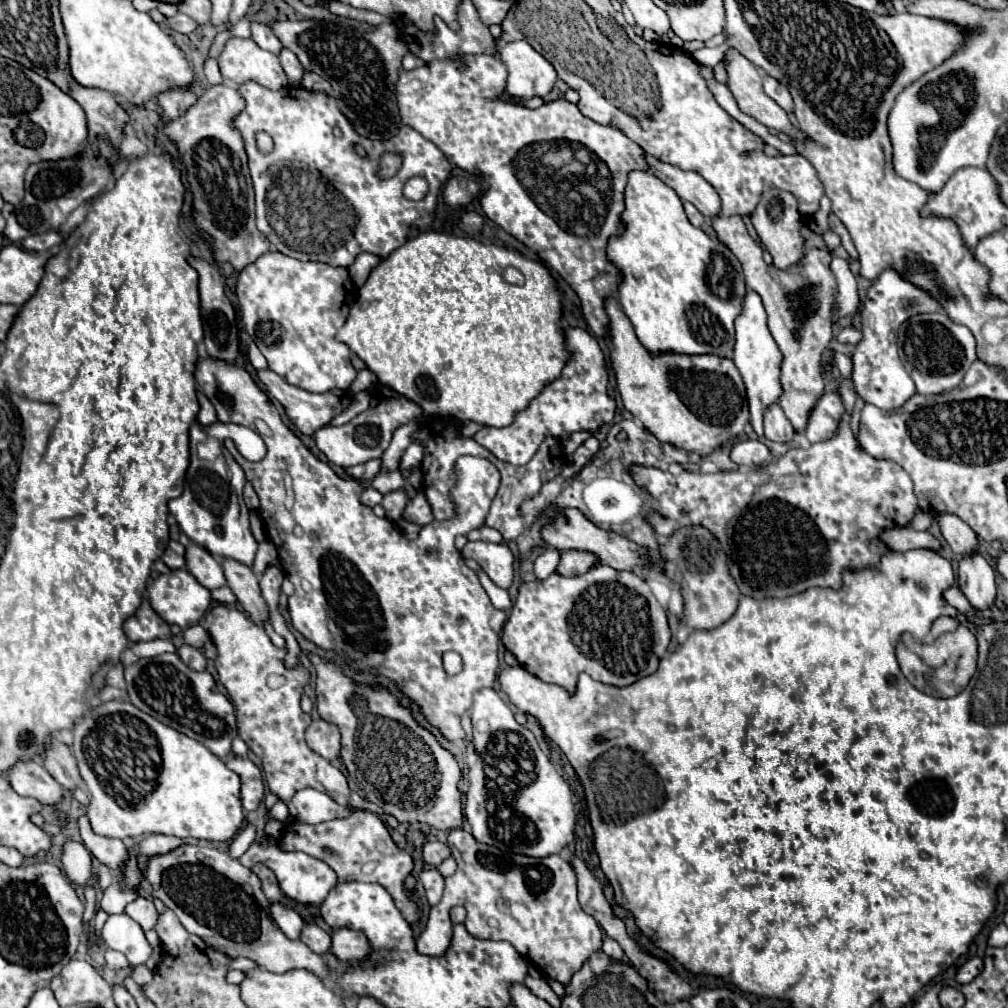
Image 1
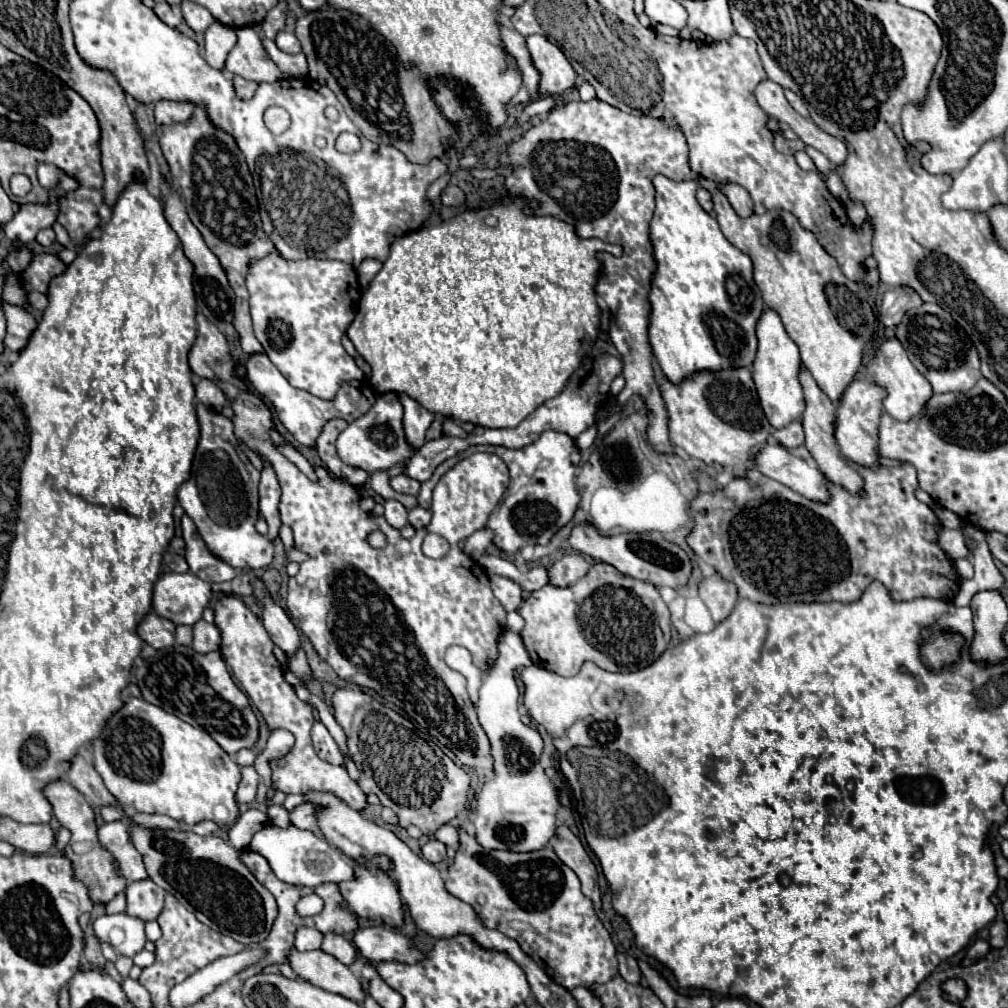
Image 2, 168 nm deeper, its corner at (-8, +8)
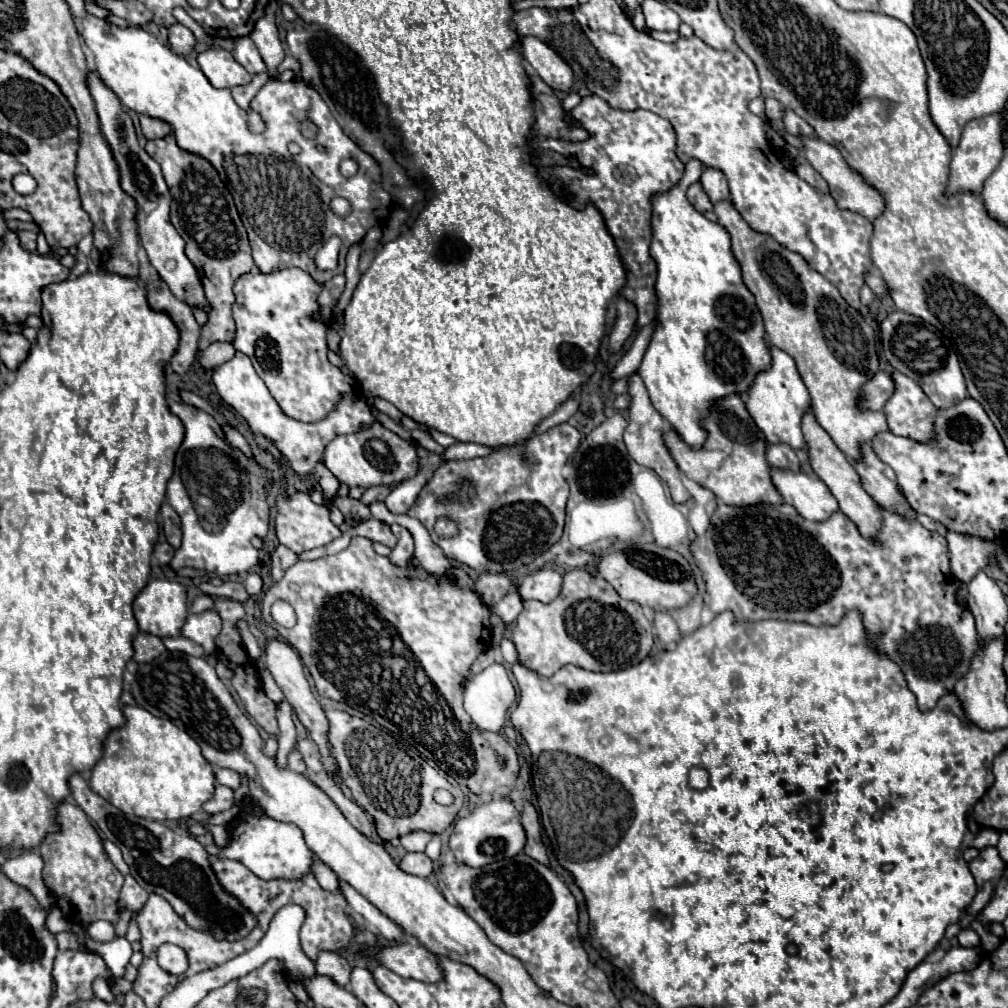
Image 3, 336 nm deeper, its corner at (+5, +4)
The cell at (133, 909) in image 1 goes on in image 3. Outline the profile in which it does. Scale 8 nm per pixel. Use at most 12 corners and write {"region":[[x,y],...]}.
{"region":[[128,874],[120,894],[122,916],[116,936],[124,936],[130,916],[148,900],[148,892]]}

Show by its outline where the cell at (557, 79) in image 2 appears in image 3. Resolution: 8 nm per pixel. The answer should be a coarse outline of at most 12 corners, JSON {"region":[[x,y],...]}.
{"region":[[540,38],[520,40],[522,56],[550,88],[570,92],[574,72]]}

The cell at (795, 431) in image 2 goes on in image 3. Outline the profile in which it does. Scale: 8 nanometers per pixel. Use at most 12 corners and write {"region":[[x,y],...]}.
{"region":[[770,444],[772,468],[800,472],[800,460],[788,444]]}

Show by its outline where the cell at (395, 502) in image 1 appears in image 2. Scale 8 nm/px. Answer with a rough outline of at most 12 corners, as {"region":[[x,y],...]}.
{"region":[[385,500],[385,520],[393,528],[407,524],[407,508]]}

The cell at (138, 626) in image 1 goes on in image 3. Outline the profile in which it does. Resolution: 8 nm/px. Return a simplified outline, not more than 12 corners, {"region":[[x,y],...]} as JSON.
{"region":[[140,632],[134,640],[134,660],[152,662],[164,652],[158,636]]}

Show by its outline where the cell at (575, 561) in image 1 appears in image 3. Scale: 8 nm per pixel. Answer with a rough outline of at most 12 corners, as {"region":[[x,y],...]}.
{"region":[[552,568],[526,576],[518,592],[522,600],[552,602],[562,576]]}

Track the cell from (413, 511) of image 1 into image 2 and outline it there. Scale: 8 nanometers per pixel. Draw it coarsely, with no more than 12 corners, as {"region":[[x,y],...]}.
{"region":[[415,506],[409,510],[409,522],[415,528],[425,528],[431,510]]}

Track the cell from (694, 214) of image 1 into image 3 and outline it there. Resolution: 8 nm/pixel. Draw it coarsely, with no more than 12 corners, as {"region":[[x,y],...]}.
{"region":[[700,182],[688,188],[686,198],[698,212],[712,210]]}

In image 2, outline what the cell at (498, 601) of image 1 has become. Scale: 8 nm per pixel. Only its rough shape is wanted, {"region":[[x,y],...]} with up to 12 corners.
{"region":[[517,612],[507,614],[505,628],[520,633],[524,620]]}

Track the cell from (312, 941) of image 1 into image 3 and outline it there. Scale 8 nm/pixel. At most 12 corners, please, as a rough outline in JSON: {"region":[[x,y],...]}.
{"region":[[320,952],[316,974],[346,988],[352,968],[336,952]]}

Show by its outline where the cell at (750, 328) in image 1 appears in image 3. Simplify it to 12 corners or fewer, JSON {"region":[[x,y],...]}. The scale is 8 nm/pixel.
{"region":[[770,346],[746,408],[770,444],[806,452],[810,394],[794,360]]}

